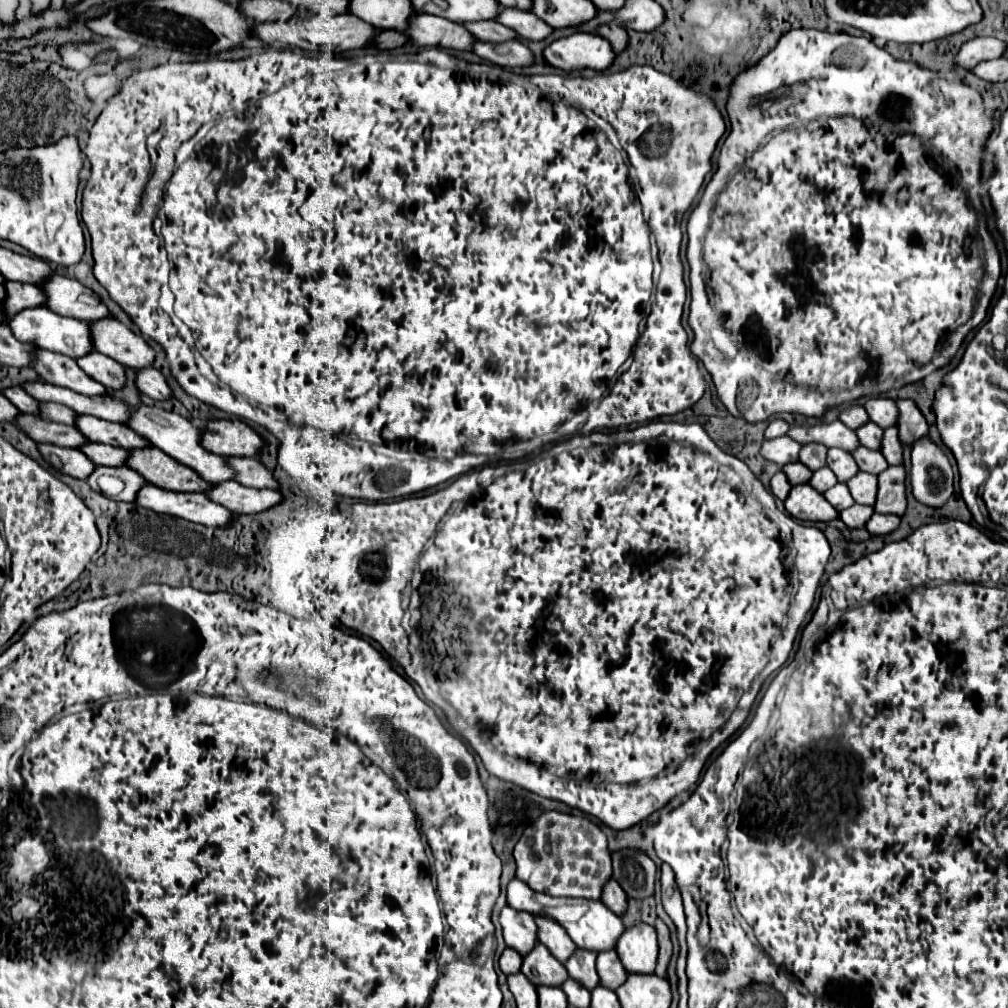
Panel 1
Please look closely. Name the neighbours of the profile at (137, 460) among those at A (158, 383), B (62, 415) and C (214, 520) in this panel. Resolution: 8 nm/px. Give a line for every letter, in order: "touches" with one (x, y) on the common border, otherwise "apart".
A: apart
B: apart
C: touches (174, 491)

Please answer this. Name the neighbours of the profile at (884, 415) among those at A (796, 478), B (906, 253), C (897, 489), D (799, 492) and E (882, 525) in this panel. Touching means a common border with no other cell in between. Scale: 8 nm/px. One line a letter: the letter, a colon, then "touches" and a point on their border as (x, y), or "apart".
A: apart
B: touches (875, 395)
C: apart
D: apart
E: apart

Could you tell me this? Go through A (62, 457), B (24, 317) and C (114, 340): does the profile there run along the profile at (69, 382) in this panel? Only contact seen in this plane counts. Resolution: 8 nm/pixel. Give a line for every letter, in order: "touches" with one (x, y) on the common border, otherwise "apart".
A: apart
B: touches (56, 352)
C: apart

